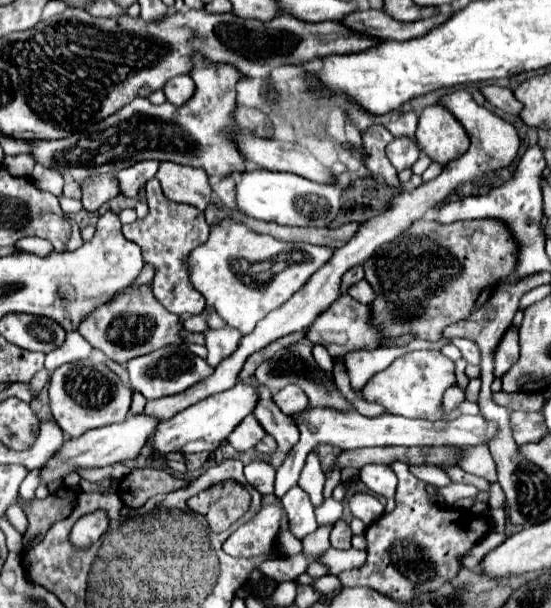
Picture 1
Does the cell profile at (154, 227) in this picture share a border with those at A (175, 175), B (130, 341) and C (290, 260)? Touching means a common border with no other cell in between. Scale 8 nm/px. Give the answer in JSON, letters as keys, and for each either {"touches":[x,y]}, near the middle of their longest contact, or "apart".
{"A":{"touches":[176,201]},"B":{"touches":[162,304]},"C":{"touches":[187,272]}}

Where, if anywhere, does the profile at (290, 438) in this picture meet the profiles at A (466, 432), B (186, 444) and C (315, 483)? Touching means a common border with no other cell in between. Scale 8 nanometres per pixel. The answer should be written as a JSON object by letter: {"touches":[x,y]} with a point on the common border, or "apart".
{"A":{"touches":[294,444]},"B":{"touches":[258,400]},"C":"apart"}

